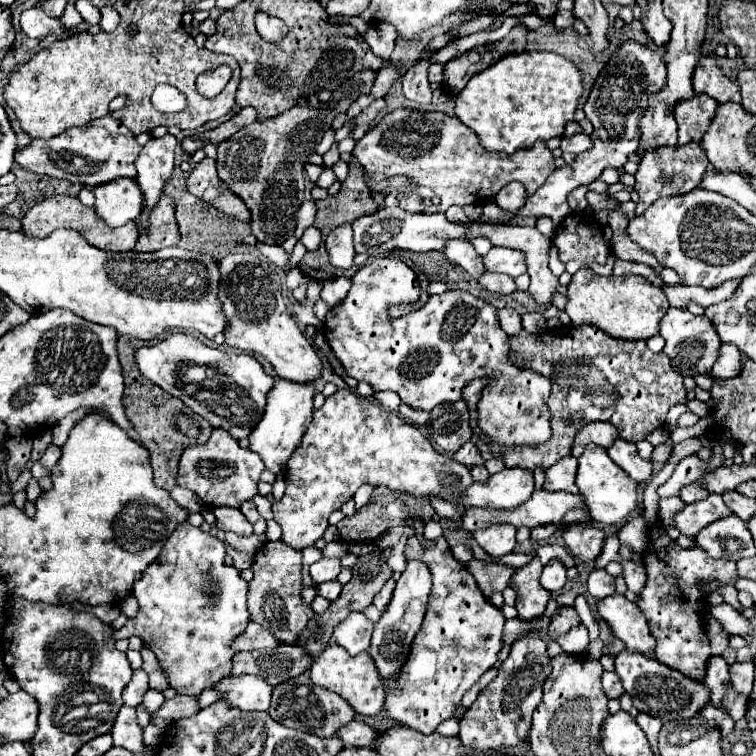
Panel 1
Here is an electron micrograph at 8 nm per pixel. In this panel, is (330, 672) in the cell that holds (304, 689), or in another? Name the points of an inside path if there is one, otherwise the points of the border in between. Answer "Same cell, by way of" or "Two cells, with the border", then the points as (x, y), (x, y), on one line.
Two cells, with the border (309, 671), (310, 680), (314, 686), (319, 686), (339, 694), (357, 713)

